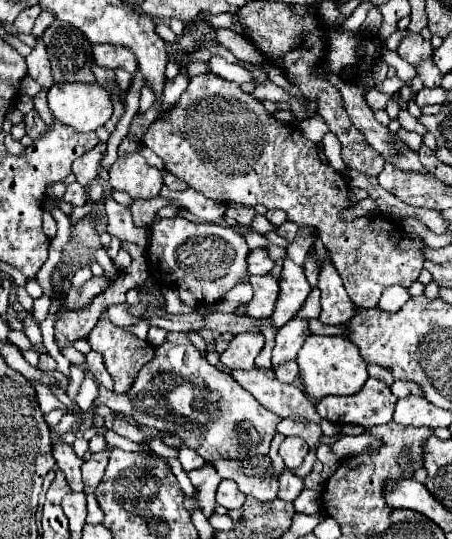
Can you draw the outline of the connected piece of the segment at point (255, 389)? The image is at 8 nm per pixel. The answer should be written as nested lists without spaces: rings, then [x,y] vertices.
[[[250,369],[250,371],[232,371],[230,373],[246,391],[250,391],[262,407],[276,413],[280,419],[286,417],[304,417],[306,421],[320,423],[316,405],[306,397],[296,385],[280,383],[272,369]]]

